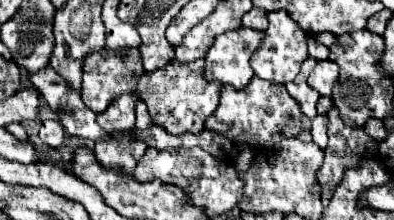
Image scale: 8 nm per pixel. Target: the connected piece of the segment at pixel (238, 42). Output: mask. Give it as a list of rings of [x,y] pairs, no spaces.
[[[240,28],[218,36],[206,54],[206,80],[230,84],[238,90],[246,88],[254,72],[250,68],[252,54],[262,46],[264,32]]]

